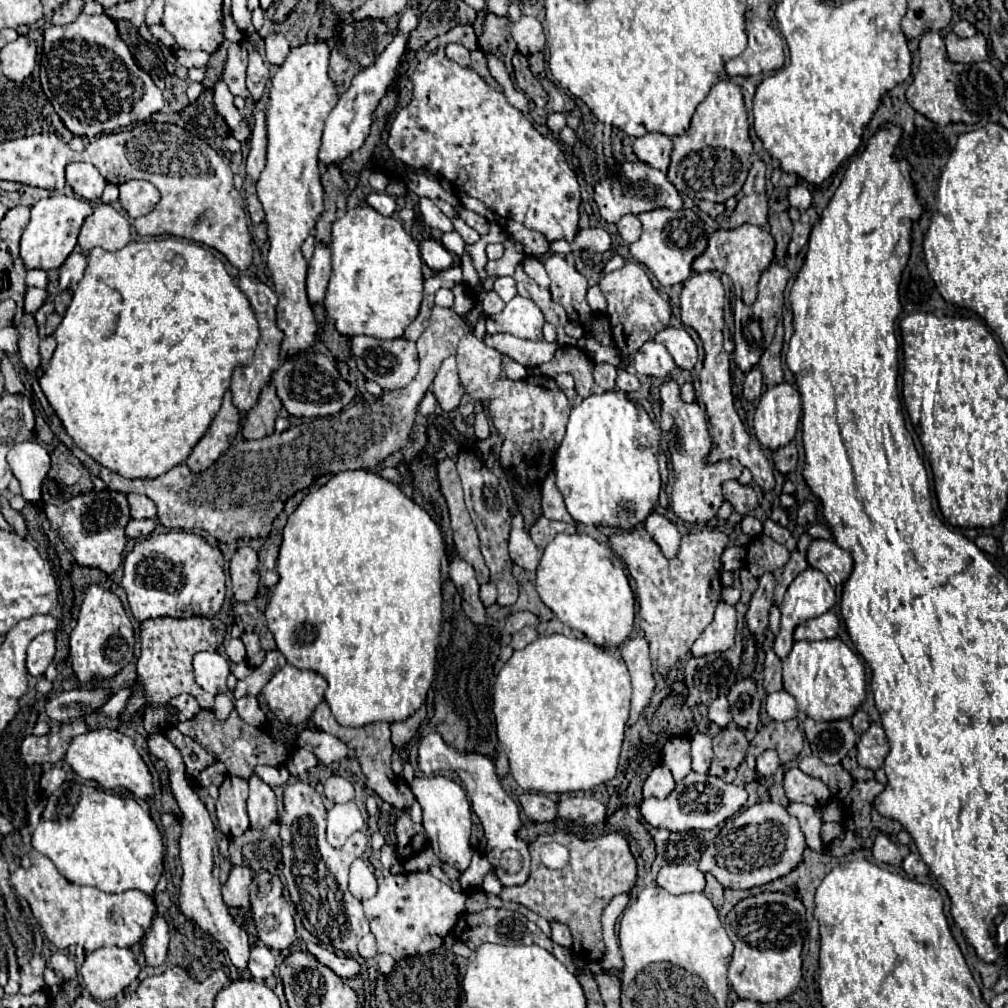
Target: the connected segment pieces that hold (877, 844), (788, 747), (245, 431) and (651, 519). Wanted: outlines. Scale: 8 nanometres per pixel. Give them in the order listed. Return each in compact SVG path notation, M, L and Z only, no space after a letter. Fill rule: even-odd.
M878 834L872 846L872 854L878 862L884 864L892 864L892 866L900 866L902 864L902 854L898 850L898 846L884 834Z
M798 720L788 722L770 722L766 728L762 728L756 738L752 740L756 756L764 750L776 750L778 758L788 764L798 758L804 746L804 730L800 728Z
M270 380L266 388L262 388L258 402L246 414L242 424L242 434L246 440L258 440L274 432L274 422L278 418L278 410L282 410L282 402L276 394L276 386Z
M652 512L646 520L644 520L644 528L650 534L650 538L660 546L662 554L672 560L676 558L676 554L680 552L680 542L682 542L682 534L678 532L678 528L664 516Z

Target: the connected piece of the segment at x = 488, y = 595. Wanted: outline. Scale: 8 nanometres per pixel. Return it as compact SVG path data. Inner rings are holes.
M482 584L480 586L480 600L482 600L482 604L486 608L496 602L496 596L498 596L498 592L496 592L496 586L494 584Z

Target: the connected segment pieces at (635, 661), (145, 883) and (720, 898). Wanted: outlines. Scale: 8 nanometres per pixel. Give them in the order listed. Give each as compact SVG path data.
M642 634L632 636L630 640L624 642L620 648L620 654L630 670L632 678L632 710L630 710L630 720L628 724L634 724L642 710L648 706L652 692L654 692L654 676L652 676L652 666L650 666L650 656L648 656L648 642Z
M64 782L48 798L40 824L36 826L32 834L32 846L40 854L48 856L58 868L58 872L64 878L68 878L72 884L94 886L102 892L124 892L134 889L148 896L154 896L156 884L164 870L164 860L162 860L164 844L158 832L158 826L154 824L150 813L142 810L134 798L108 794L108 792L102 792L100 788L92 788L92 786L76 784L76 782Z
M706 874L706 888L704 894L710 898L710 902L714 904L714 908L720 908L724 902L724 894L722 894L722 886L716 882L716 878L712 874Z

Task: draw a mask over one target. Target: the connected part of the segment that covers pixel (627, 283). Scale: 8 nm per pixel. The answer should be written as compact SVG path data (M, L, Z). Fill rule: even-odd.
M638 262L624 264L620 270L606 274L600 280L600 290L604 292L604 296L608 300L608 312L606 314L608 314L610 324L612 324L614 344L618 346L624 362L630 364L636 350L668 326L668 320L672 316L670 304L658 296L656 288L652 286L650 278L646 276L642 264L638 264Z

